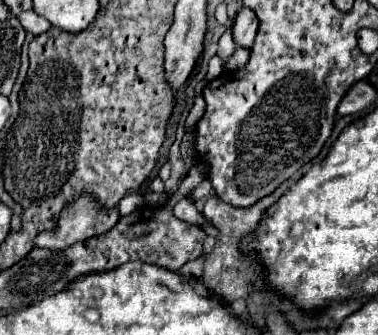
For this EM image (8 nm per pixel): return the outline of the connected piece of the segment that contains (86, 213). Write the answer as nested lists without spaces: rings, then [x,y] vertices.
[[[80,196],[80,200],[70,202],[70,206],[62,212],[58,226],[52,232],[38,234],[34,246],[58,250],[68,248],[76,242],[88,240],[92,236],[100,236],[116,226],[120,220],[118,208],[102,208],[94,196]]]

